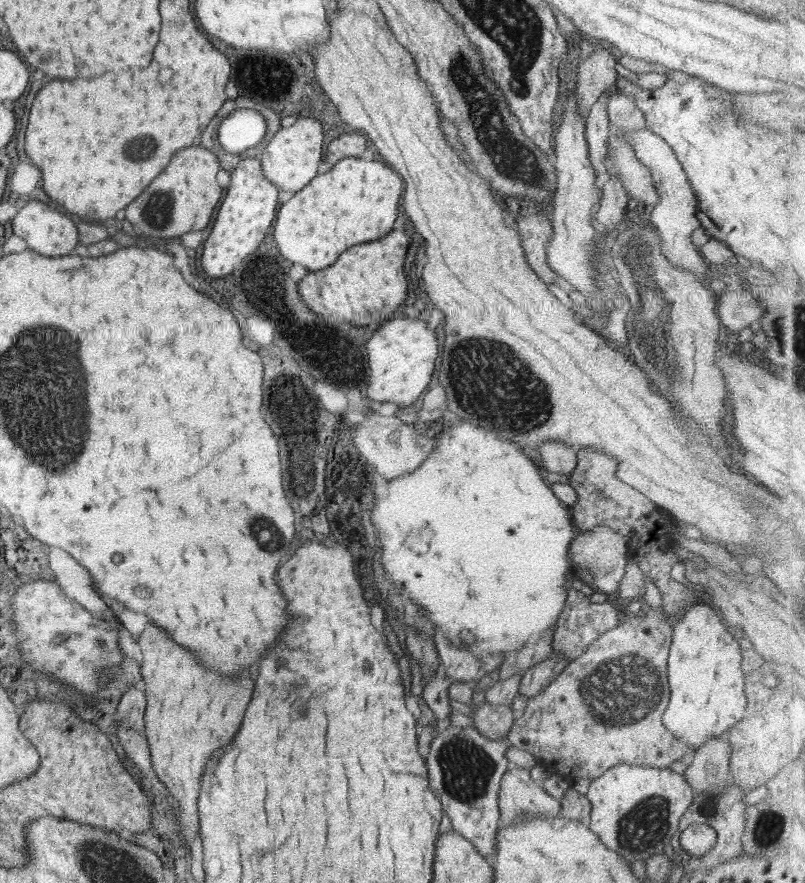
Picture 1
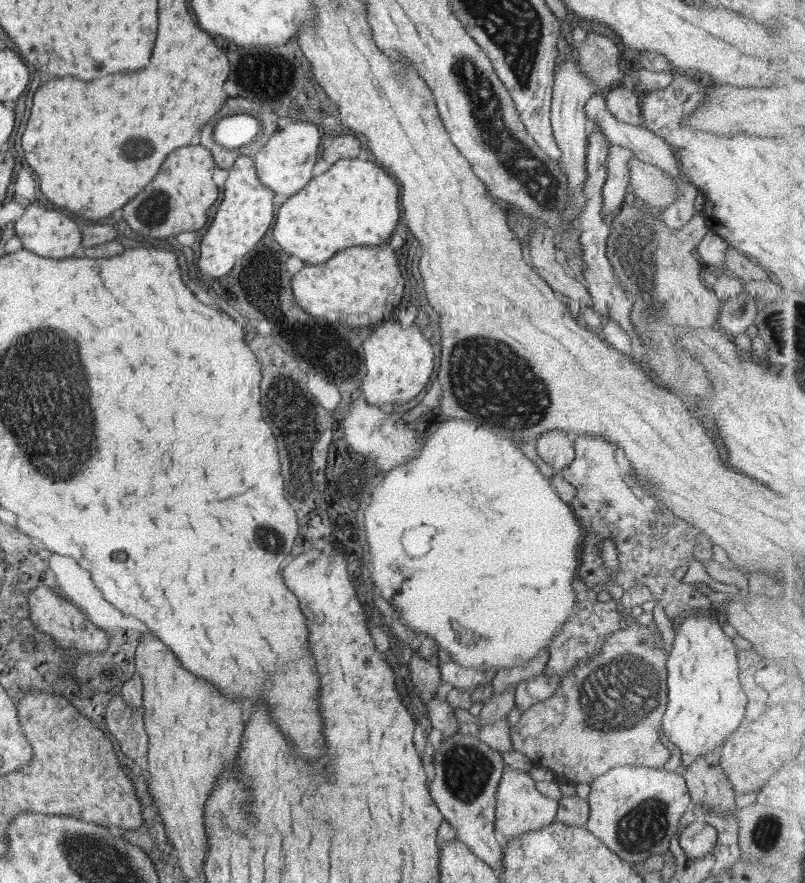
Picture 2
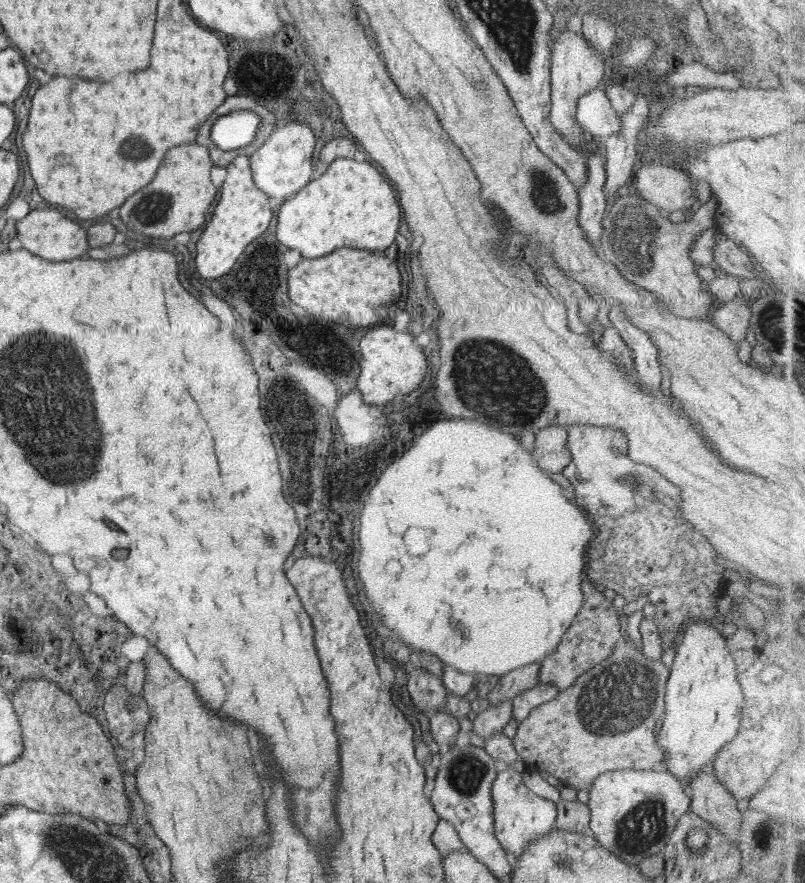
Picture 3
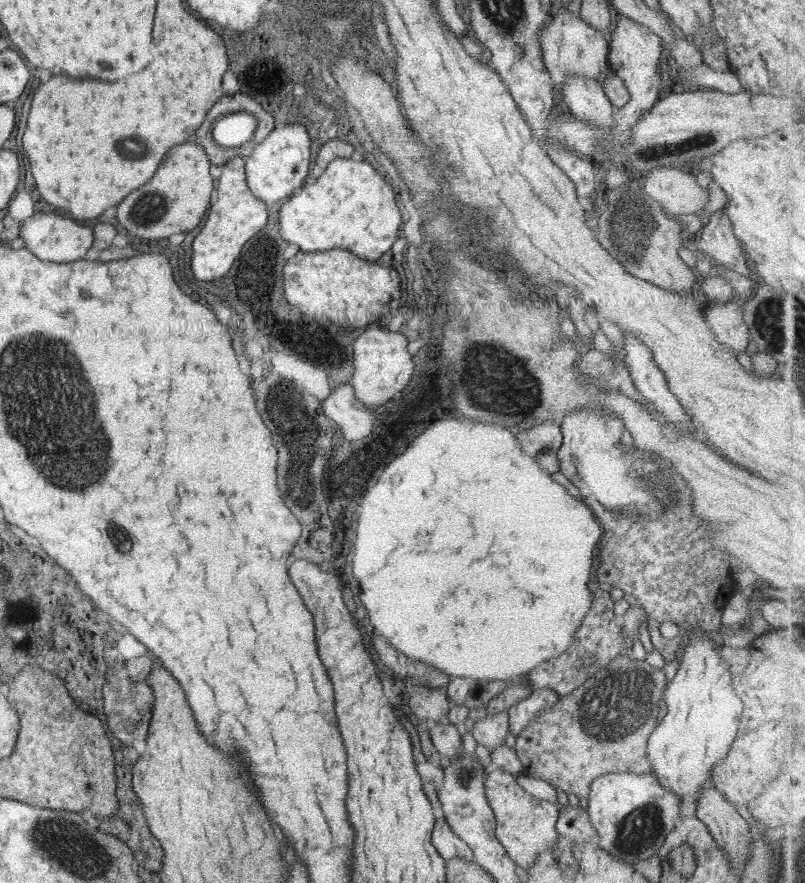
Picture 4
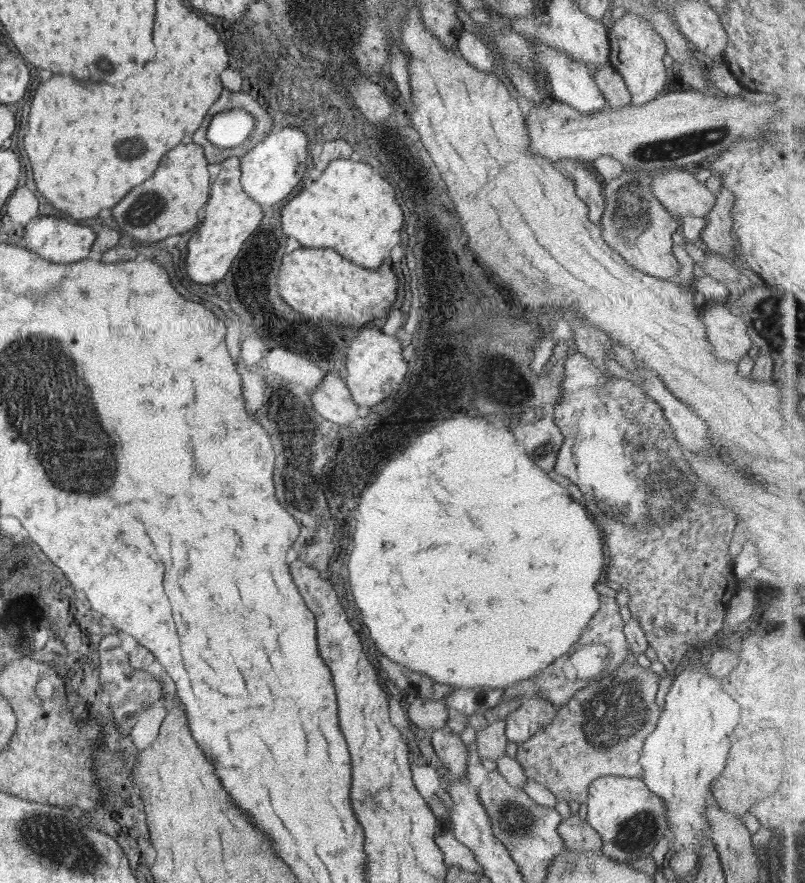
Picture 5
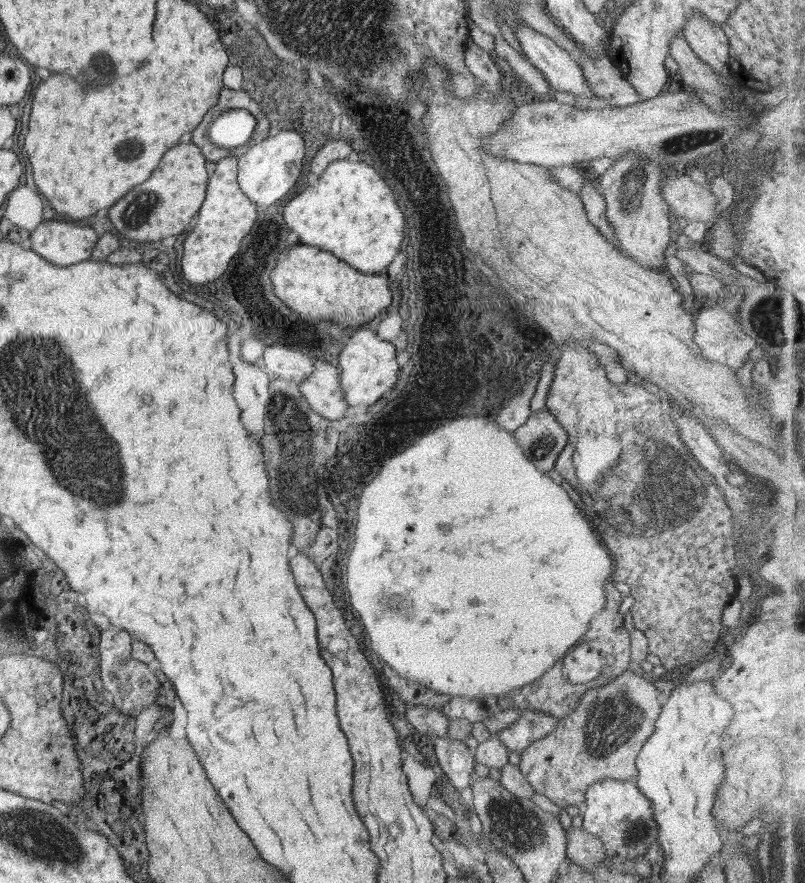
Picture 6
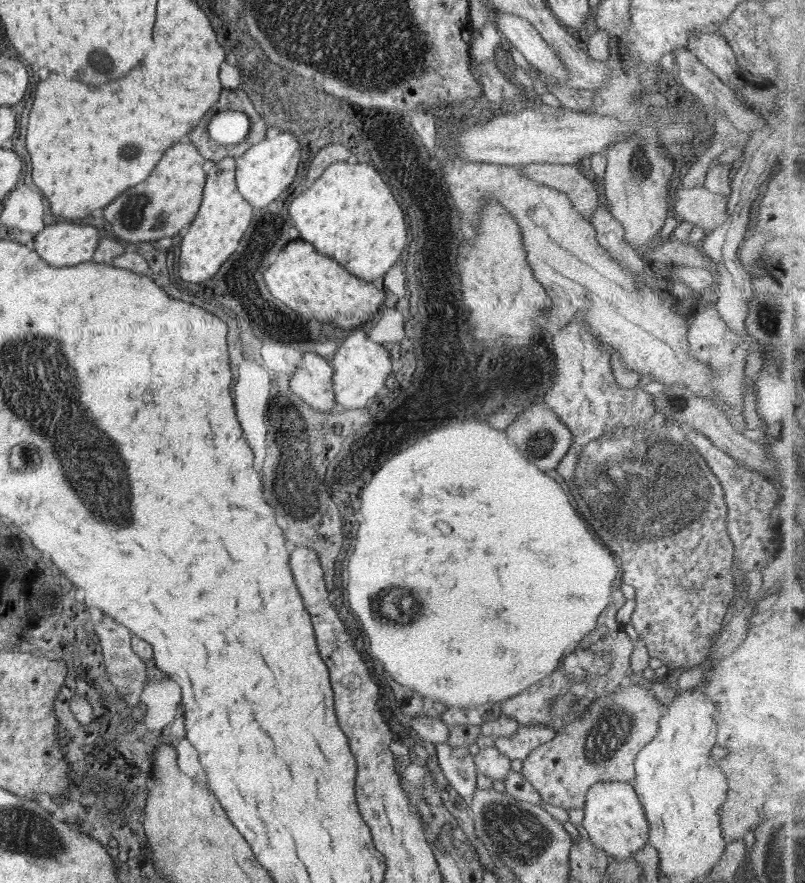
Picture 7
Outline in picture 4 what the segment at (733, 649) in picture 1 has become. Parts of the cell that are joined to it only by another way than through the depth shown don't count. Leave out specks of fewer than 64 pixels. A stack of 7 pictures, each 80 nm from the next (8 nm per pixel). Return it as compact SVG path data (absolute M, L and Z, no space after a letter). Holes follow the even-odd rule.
M697 631L688 638L678 654L679 666L675 675L663 686L662 700L665 702L665 716L653 729L646 742L646 759L649 762L649 771L656 779L670 791L680 796L680 810L682 815L692 813L701 785L709 779L712 768L725 756L729 744L733 742L739 714L741 714L741 702L735 696L732 684L732 674L727 671L729 664L721 659L715 648L720 645L720 635Z

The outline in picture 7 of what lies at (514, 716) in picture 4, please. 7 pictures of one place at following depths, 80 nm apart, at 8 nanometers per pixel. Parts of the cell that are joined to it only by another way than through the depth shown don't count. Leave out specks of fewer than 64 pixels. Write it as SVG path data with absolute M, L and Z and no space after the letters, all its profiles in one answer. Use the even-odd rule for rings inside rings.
M518 725L513 735L494 740L494 747L509 760L523 760L536 746L551 740L551 725Z

